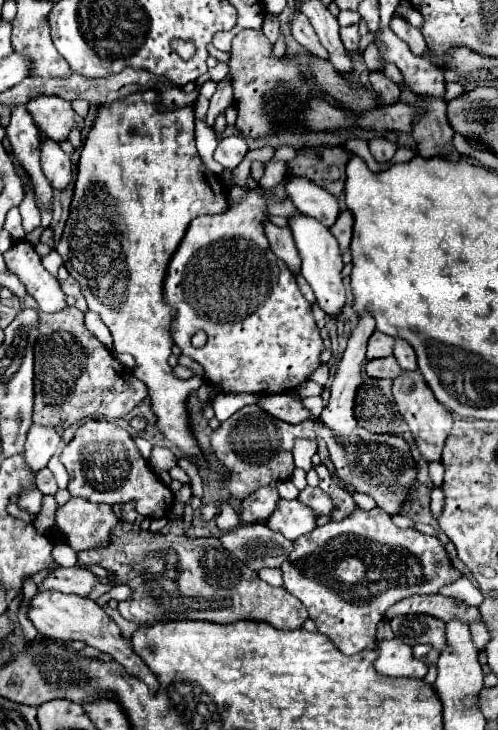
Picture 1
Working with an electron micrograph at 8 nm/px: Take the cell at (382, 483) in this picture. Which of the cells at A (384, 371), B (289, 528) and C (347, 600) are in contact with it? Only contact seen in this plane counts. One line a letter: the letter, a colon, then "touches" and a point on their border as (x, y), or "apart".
A: apart
B: apart
C: touches (384, 510)

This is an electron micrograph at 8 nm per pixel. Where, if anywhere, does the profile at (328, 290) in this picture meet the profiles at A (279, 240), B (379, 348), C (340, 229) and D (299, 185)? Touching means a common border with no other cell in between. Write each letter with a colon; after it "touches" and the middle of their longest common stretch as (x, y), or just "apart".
A: touches (296, 247)
B: apart
C: touches (335, 240)
D: touches (314, 218)

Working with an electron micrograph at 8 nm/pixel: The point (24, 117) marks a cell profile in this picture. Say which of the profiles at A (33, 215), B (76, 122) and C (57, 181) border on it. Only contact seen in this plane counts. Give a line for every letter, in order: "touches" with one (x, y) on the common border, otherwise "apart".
A: touches (34, 196)
B: touches (32, 117)
C: touches (41, 167)

